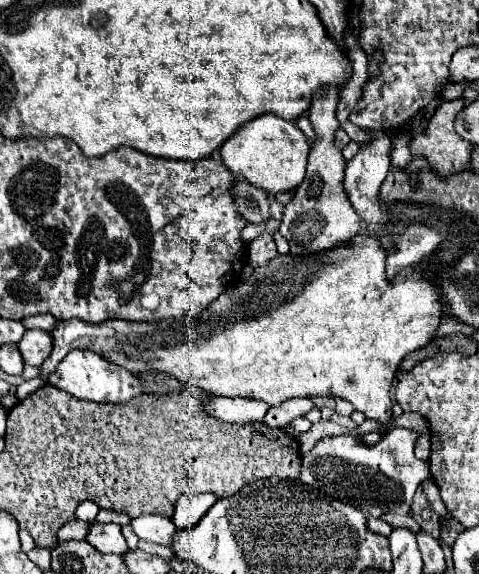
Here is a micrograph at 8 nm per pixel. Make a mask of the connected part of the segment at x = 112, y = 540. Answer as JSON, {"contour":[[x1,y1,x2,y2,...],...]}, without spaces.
{"contour":[[115,523,93,525,85,541,89,541,101,553,109,553,109,555,125,555,129,551,129,545,121,535,121,527]]}

